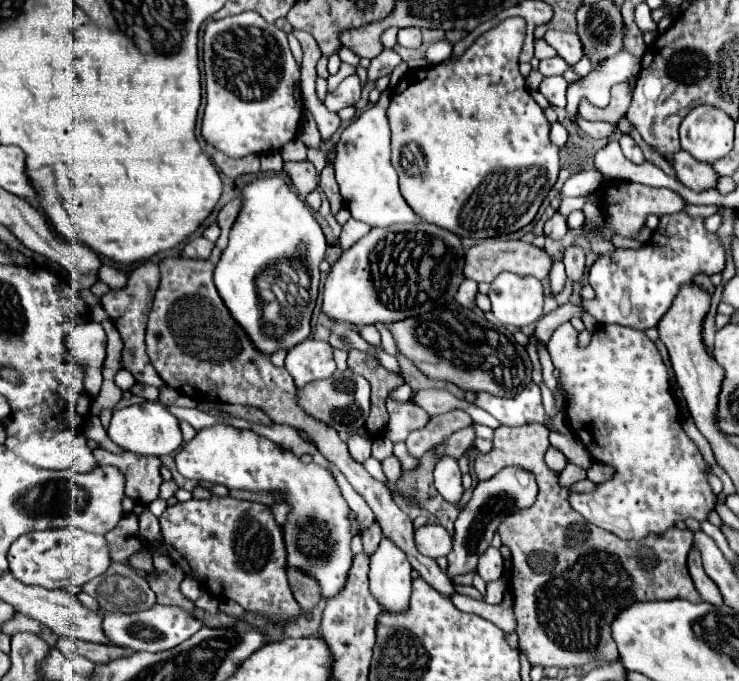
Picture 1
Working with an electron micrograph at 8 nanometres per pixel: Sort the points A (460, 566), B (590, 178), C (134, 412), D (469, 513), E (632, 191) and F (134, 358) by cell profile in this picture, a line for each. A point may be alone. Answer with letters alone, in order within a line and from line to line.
A D
B
C
E
F

